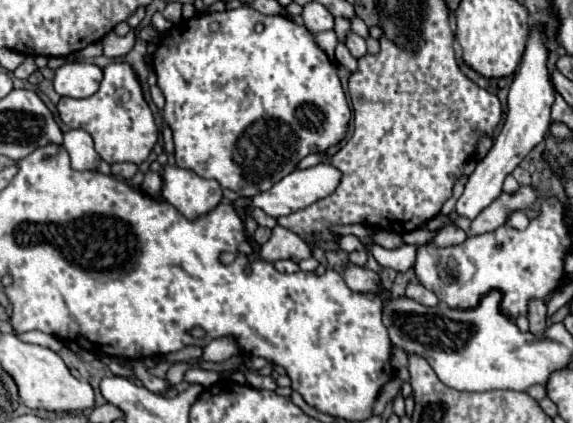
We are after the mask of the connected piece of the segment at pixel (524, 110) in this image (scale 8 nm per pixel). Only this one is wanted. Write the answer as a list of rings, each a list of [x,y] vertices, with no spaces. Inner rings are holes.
[[[532,28],[522,64],[518,72],[514,74],[514,82],[508,94],[508,116],[506,116],[504,128],[500,136],[494,140],[494,146],[488,152],[488,156],[476,164],[476,170],[470,174],[468,182],[464,184],[464,192],[456,200],[456,206],[454,206],[454,212],[458,216],[466,216],[474,220],[486,206],[490,206],[490,202],[494,202],[494,198],[502,194],[504,178],[522,162],[522,158],[536,144],[542,142],[544,134],[548,132],[550,108],[554,104],[554,86],[546,70],[546,60],[548,60],[548,52],[544,48],[544,36],[540,34],[538,28]]]

